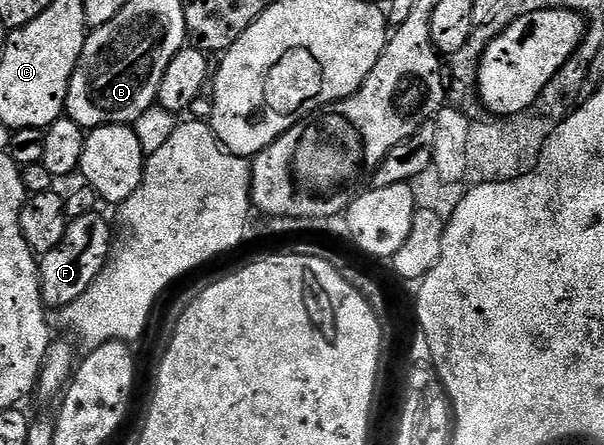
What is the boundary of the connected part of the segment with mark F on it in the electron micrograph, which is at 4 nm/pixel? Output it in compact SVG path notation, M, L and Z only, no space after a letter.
M94 211L87 215L72 218L69 226L65 228L65 234L59 243L59 247L40 254L41 301L45 304L46 310L60 311L66 309L71 303L75 303L75 299L79 299L79 295L83 295L83 291L87 291L87 287L91 287L91 283L95 283L95 279L104 271L105 264L109 262L115 248L115 229L113 225L112 229L99 214L100 212Z

